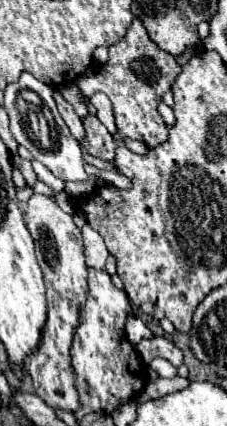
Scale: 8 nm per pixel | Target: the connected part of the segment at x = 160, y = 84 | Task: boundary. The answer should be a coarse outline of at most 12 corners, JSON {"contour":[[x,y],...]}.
{"contour":[[134,20],[82,92],[104,92],[116,142],[156,148],[178,62]]}

